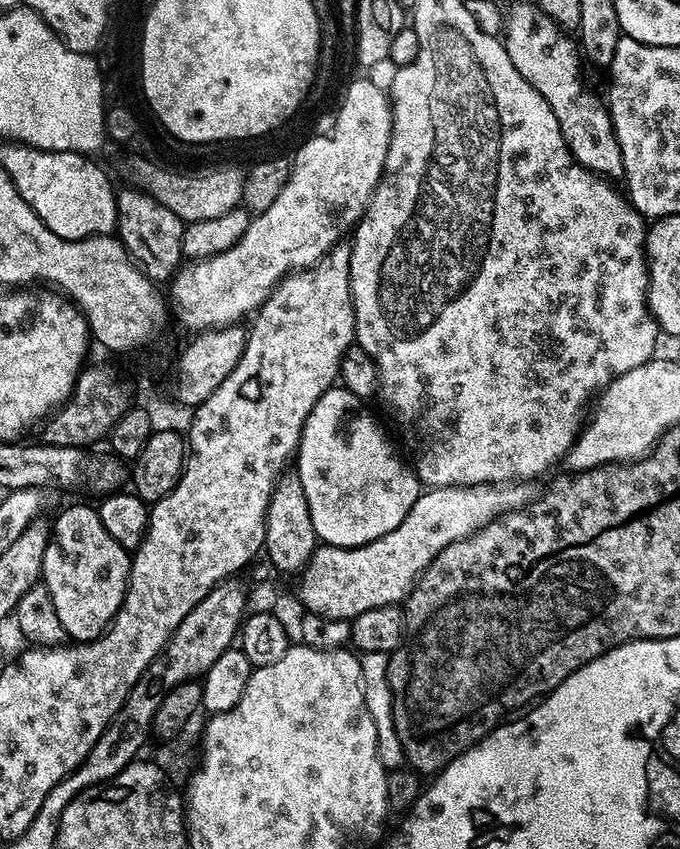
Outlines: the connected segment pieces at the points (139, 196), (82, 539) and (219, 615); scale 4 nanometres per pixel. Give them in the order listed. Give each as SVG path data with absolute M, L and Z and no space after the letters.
M121 187L116 192L116 232L118 239L128 251L129 257L153 282L171 281L182 264L184 256L185 221L176 224L174 210L166 210L148 192L137 188Z
M72 504L51 525L50 539L44 551L44 571L42 583L54 598L54 610L58 610L59 621L76 642L91 642L100 639L116 618L116 612L124 605L124 595L128 589L130 552L110 536L110 531L102 524L95 507Z
M236 578L223 580L208 591L206 598L202 598L202 602L198 602L186 618L182 618L169 638L172 652L168 652L168 672L164 672L164 684L173 684L177 688L180 684L203 678L225 650L233 647L246 616L246 588L244 592L238 581Z

